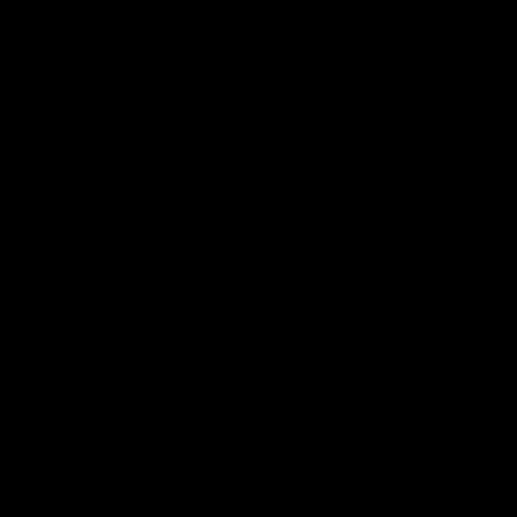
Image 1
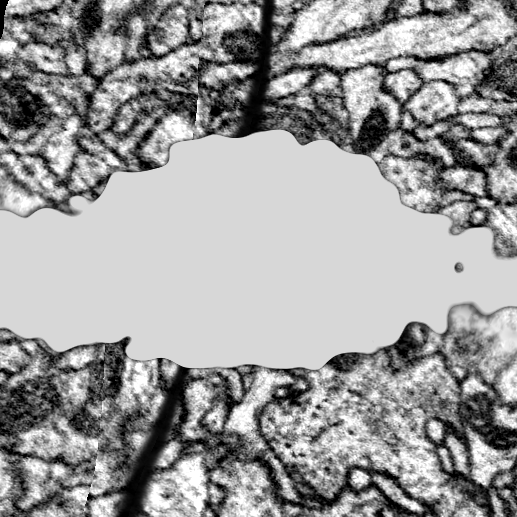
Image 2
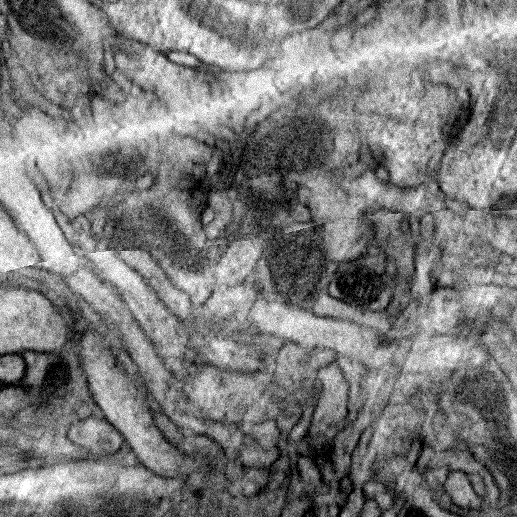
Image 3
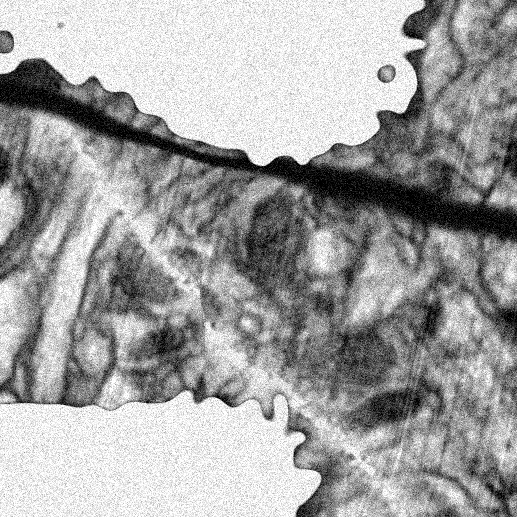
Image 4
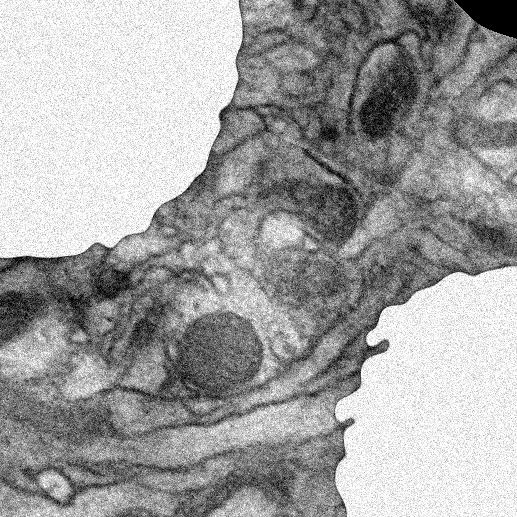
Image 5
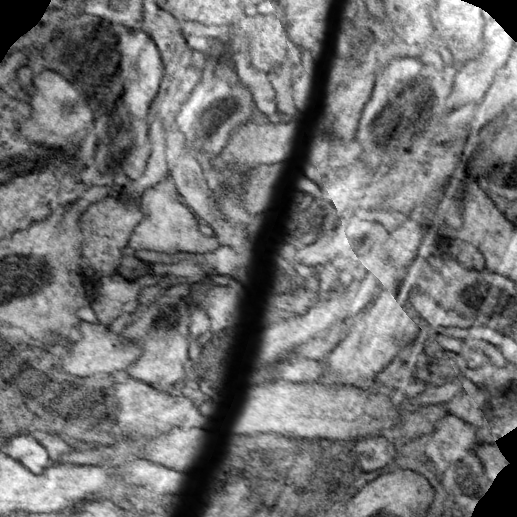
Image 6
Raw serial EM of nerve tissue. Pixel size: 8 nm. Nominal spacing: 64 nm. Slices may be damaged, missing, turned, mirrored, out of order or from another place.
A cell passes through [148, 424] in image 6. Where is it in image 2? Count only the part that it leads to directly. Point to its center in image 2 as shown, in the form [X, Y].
[404, 84]

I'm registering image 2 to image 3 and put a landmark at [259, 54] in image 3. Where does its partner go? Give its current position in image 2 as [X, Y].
[454, 348]

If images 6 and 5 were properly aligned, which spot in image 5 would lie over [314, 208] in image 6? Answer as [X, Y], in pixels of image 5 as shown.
[343, 199]

